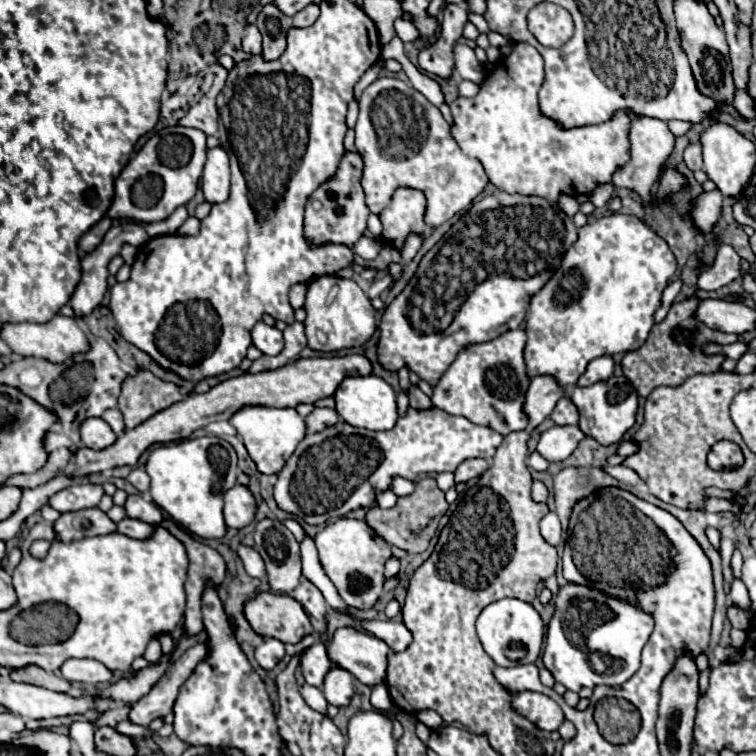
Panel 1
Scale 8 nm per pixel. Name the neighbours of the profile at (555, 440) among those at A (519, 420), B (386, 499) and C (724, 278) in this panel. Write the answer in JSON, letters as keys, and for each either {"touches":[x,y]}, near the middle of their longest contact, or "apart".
{"A":"apart","B":"apart","C":"apart"}

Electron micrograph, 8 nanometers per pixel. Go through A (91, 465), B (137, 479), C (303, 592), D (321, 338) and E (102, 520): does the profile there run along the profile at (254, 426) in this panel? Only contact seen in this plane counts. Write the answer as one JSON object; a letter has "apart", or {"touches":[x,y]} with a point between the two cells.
{"A":{"touches":[260,404]},"B":"apart","C":"apart","D":"apart","E":"apart"}

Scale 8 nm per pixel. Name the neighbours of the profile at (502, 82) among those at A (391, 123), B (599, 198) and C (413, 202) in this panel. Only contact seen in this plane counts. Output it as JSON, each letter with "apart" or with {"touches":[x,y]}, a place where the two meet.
{"A":{"touches":[469,157]},"B":{"touches":[597,185]},"C":"apart"}

